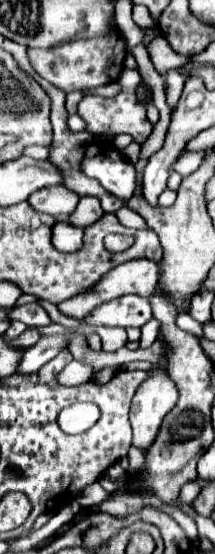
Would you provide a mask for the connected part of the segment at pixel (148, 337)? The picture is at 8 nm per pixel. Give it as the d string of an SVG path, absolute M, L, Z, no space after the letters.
M153 318L147 326L143 326L143 328L141 328L141 340L139 340L139 346L141 346L141 348L149 348L149 346L157 340L159 326L161 326L161 322Z

